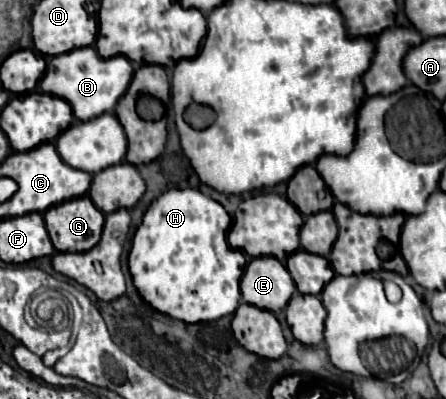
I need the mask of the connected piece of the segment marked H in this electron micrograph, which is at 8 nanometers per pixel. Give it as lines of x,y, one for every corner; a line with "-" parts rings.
193,188
167,190
153,200
129,252
129,272
143,300
189,324
233,314
241,300
239,280
247,258
227,242
231,224
233,218
219,202

